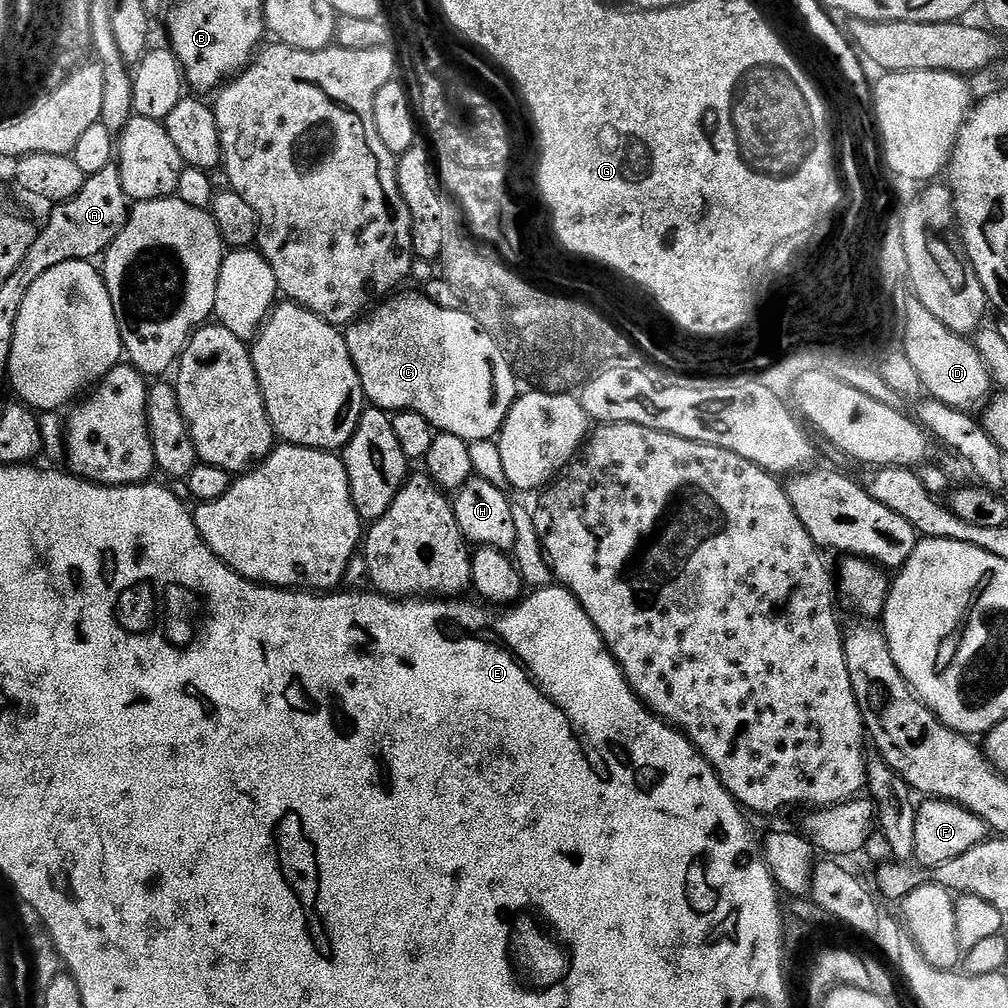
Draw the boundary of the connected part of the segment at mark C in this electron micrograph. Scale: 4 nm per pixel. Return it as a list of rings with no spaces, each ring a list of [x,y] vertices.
[[[423,291],[403,292],[389,295],[383,302],[377,303],[375,307],[365,312],[363,316],[347,325],[346,331],[344,332],[344,341],[350,350],[350,358],[358,370],[358,378],[362,382],[365,401],[369,405],[384,409],[389,414],[395,414],[397,412],[417,412],[418,414],[422,414],[422,418],[426,418],[426,422],[432,424],[436,432],[454,434],[458,438],[469,442],[473,440],[491,440],[499,437],[500,428],[506,422],[508,411],[512,409],[513,404],[518,399],[518,391],[516,392],[518,379],[515,373],[512,372],[511,366],[504,356],[504,352],[495,346],[493,339],[490,338],[490,334],[480,328],[477,317],[471,311],[468,313],[460,308],[443,308],[442,306],[438,306]]]

